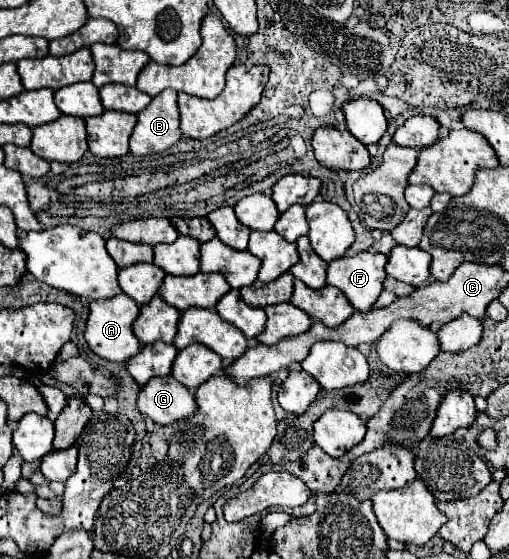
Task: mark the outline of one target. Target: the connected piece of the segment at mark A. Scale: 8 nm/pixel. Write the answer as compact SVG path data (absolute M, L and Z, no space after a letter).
M120 293L112 299L92 301L88 323L86 323L86 333L84 333L90 349L98 357L108 359L108 361L128 361L128 359L132 359L140 351L140 341L132 333L132 323L138 317L138 313L140 313L138 303L124 293Z

